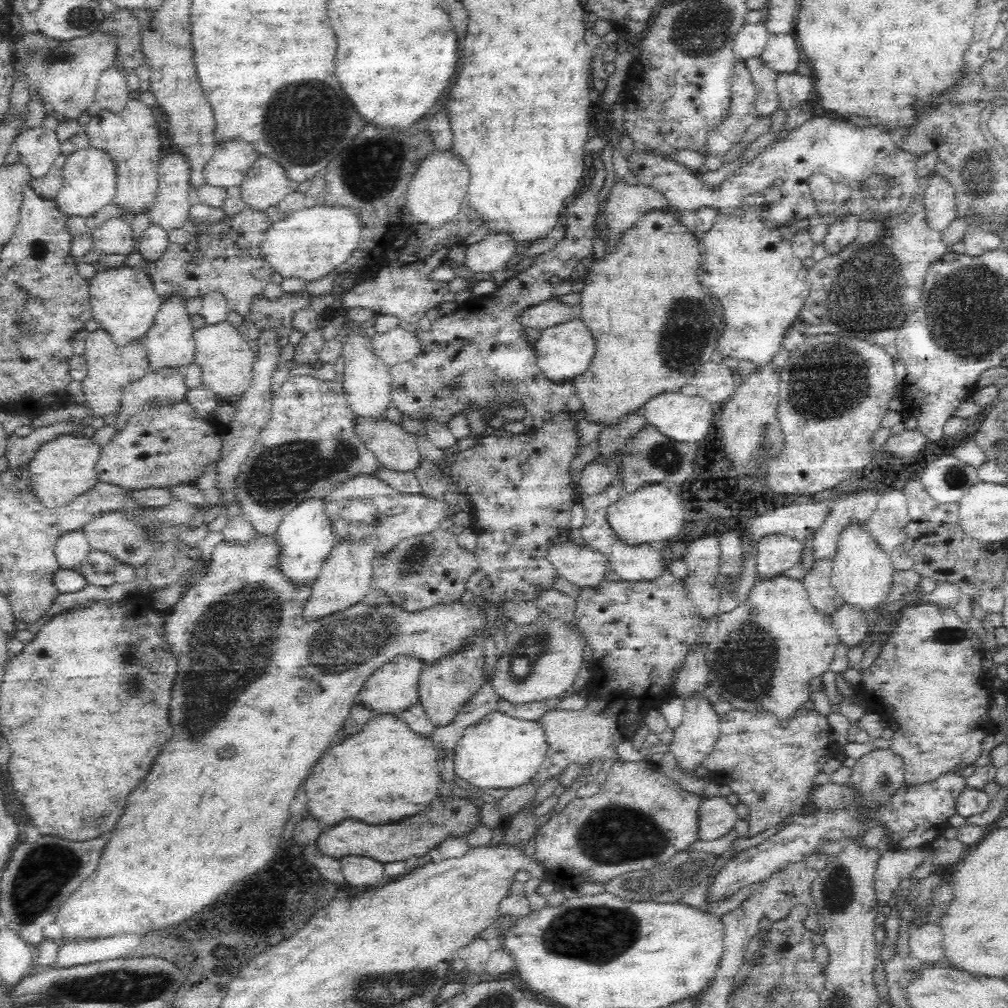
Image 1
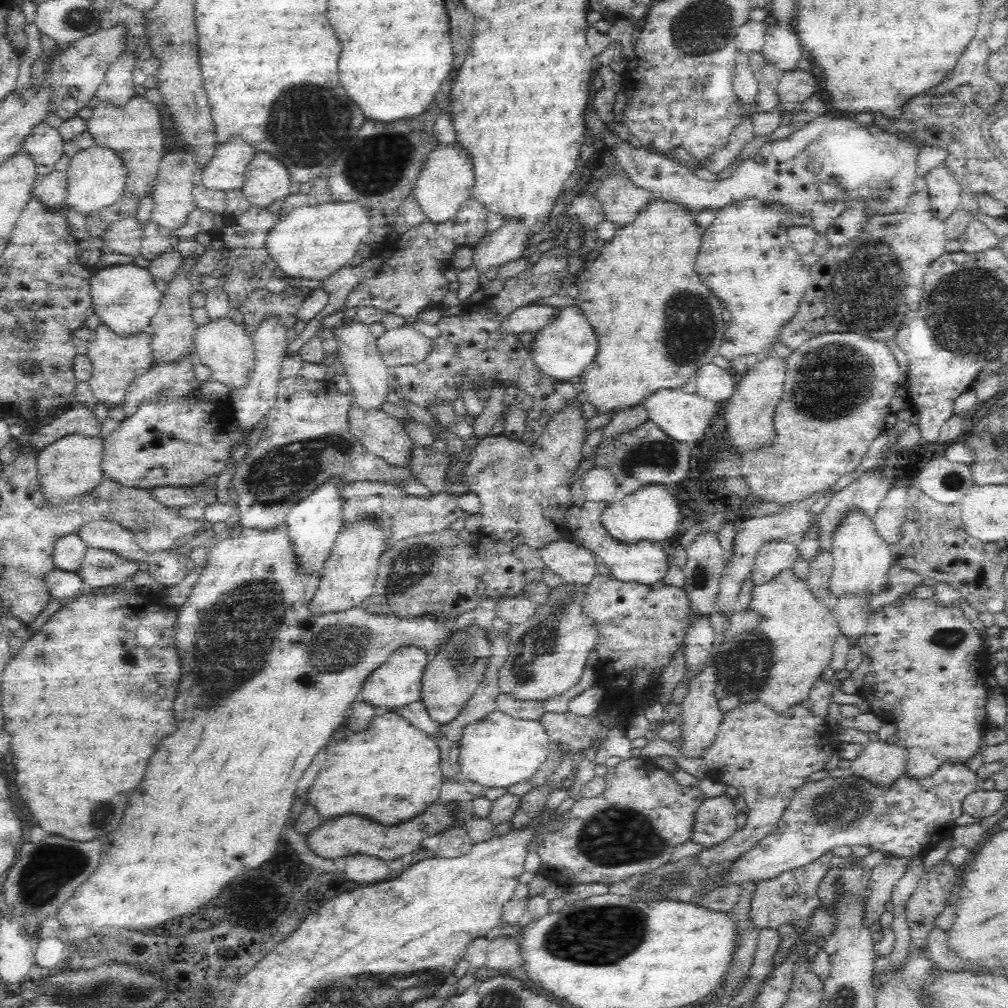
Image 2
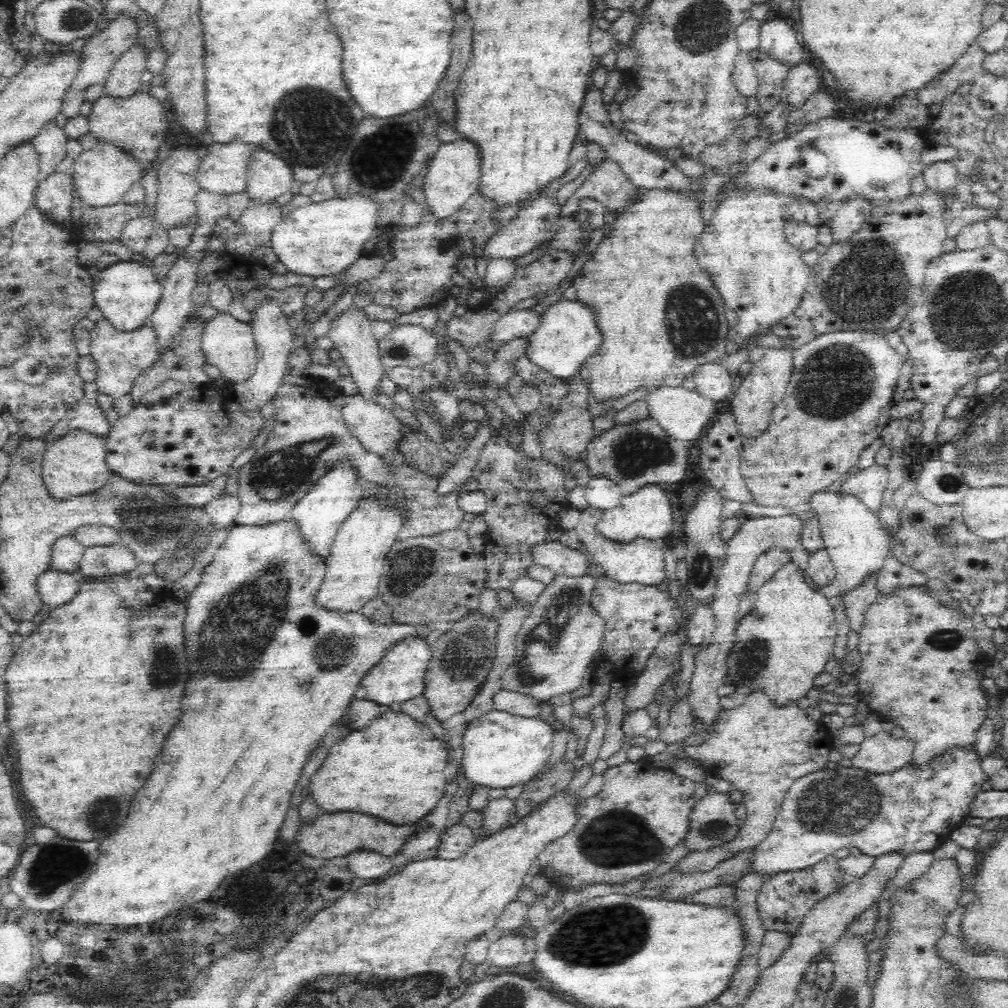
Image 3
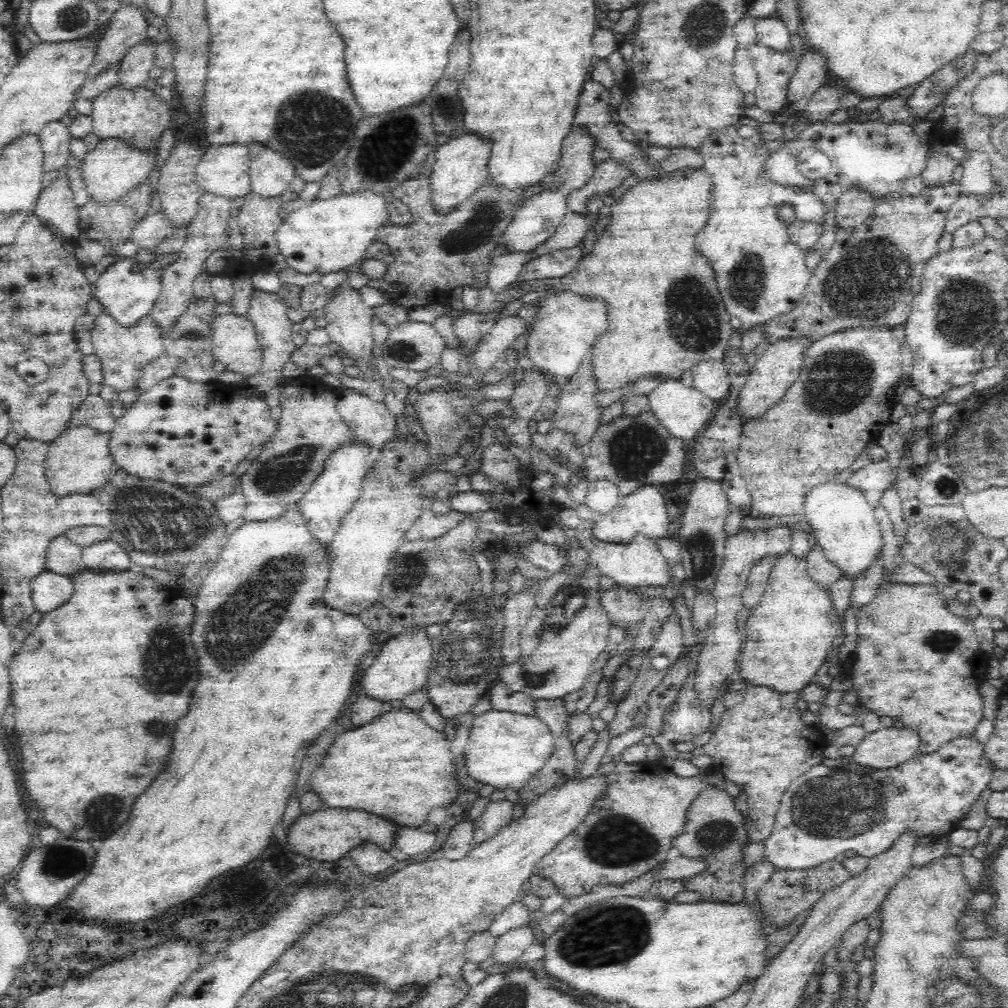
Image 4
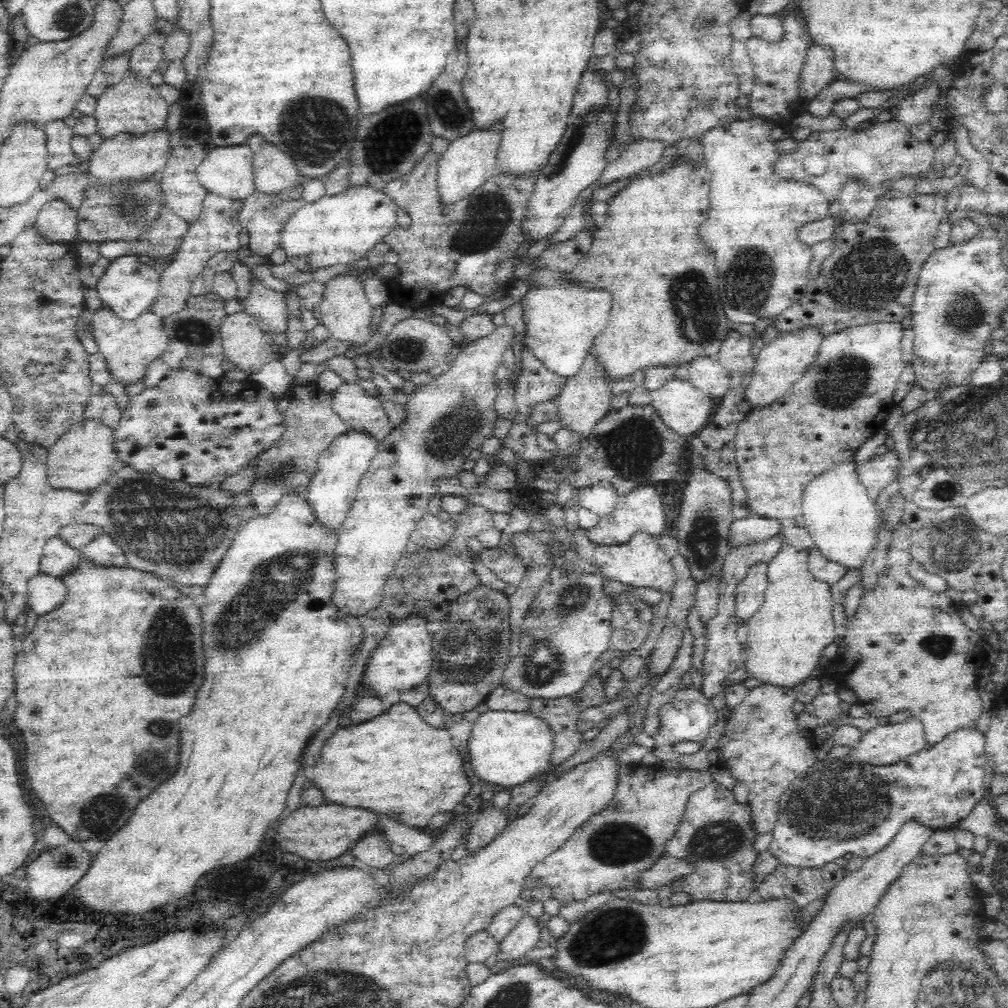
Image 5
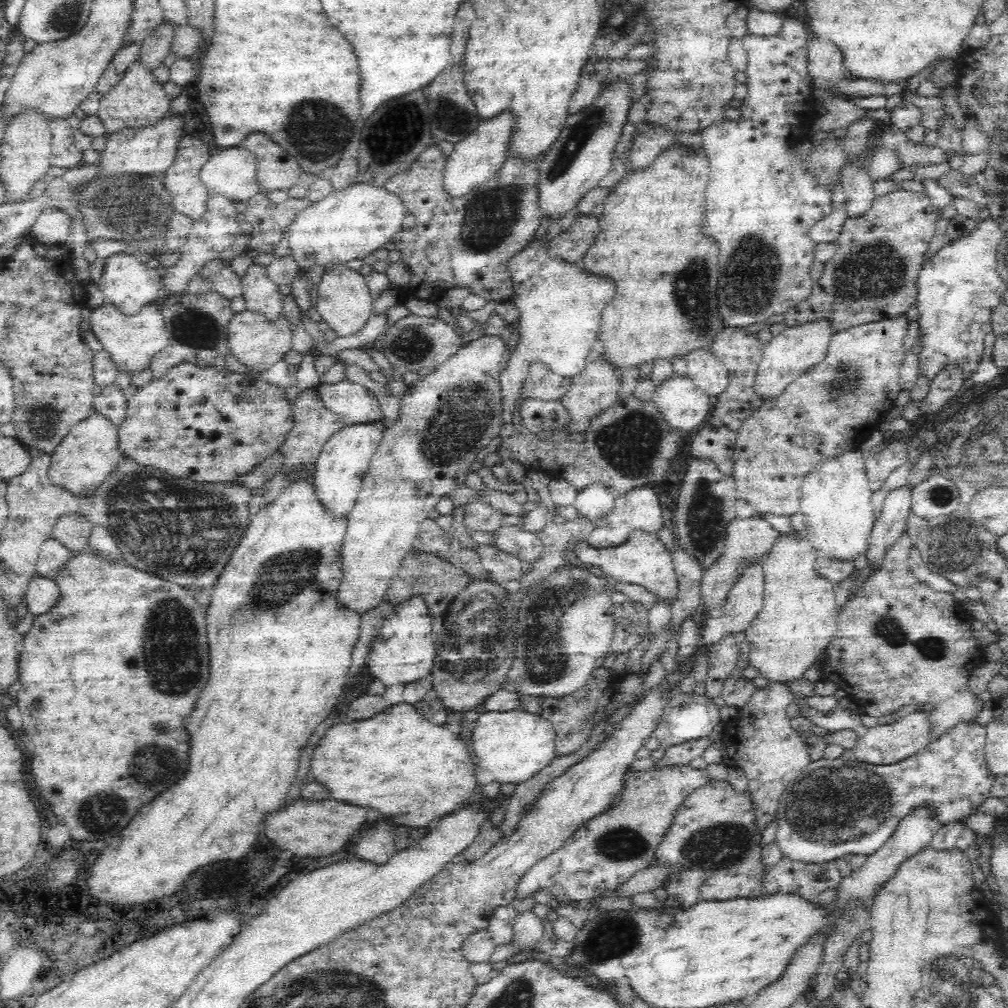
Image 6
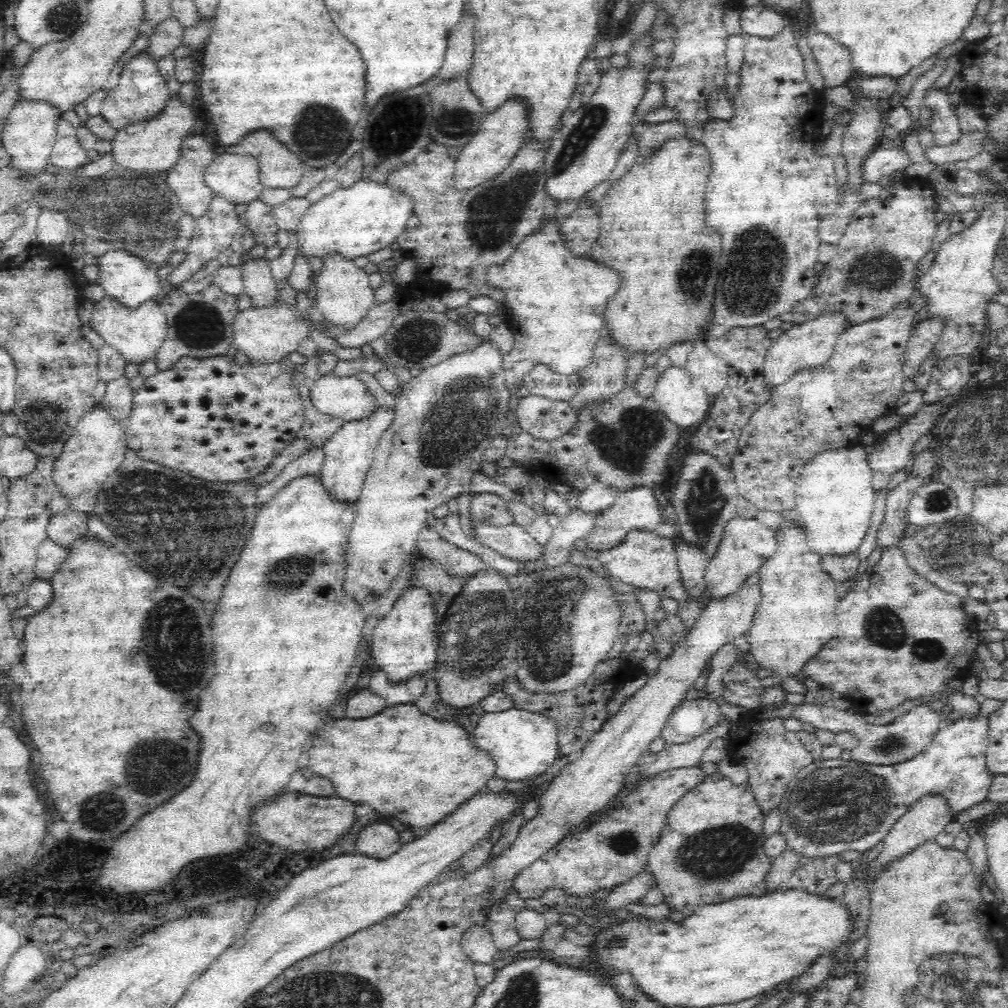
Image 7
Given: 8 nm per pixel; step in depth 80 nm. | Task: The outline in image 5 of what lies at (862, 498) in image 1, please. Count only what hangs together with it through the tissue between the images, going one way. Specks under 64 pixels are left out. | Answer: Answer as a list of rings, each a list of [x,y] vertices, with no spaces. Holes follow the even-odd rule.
[[[896,452],[875,455],[867,463],[856,467],[856,479],[867,490],[870,500],[875,503],[882,490],[891,484],[893,475],[900,466],[900,458]]]

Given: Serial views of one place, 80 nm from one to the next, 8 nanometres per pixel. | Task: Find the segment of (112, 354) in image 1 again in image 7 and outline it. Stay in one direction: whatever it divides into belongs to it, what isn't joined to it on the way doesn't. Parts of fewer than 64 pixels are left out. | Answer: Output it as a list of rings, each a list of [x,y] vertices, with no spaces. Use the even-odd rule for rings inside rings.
[[[106,295],[95,302],[90,319],[92,328],[105,340],[105,344],[115,350],[125,364],[142,366],[152,360],[167,337],[167,320],[159,301],[148,300],[136,310],[128,310],[119,302]]]

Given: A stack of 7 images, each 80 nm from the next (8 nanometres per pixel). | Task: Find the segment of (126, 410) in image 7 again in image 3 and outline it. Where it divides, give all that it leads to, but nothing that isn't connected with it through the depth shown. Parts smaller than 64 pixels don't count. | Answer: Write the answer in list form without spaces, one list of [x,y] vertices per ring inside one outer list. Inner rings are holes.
[[[84,397],[56,423],[56,426],[50,430],[50,434],[44,434],[40,440],[46,444],[52,443],[74,430],[107,437],[110,429],[111,426],[104,412],[98,407],[96,399]]]

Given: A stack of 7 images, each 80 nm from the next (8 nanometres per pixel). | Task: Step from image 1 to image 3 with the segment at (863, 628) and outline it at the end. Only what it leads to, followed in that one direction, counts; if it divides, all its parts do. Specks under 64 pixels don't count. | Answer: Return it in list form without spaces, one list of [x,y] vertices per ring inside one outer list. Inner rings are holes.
[[[875,575],[859,588],[850,590],[842,596],[841,605],[845,614],[845,619],[849,627],[854,632],[860,632],[864,626],[864,614],[868,606],[874,603],[878,598],[877,576]]]

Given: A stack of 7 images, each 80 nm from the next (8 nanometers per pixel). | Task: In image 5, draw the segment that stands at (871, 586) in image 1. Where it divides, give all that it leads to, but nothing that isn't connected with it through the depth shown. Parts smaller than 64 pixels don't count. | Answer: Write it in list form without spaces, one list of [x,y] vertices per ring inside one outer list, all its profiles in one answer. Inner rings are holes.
[[[855,460],[814,478],[803,495],[802,515],[814,546],[830,563],[848,569],[860,570],[868,554],[878,544],[879,514],[876,504],[856,479]]]

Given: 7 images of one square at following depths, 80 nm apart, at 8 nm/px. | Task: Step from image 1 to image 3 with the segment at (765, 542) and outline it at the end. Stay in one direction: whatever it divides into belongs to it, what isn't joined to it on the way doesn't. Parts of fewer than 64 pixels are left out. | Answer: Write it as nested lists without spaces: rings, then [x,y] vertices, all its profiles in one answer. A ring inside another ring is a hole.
[[[771,546],[757,556],[747,582],[747,590],[752,596],[763,584],[770,581],[778,570],[792,562],[790,551],[791,549],[786,547]]]

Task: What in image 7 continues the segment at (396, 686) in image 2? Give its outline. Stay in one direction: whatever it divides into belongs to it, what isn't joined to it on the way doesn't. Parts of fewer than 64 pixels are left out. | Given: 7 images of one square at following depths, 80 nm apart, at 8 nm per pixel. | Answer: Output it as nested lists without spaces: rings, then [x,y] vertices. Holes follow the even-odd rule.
[[[406,589],[396,600],[392,610],[373,630],[370,636],[369,664],[376,666],[389,682],[403,683],[409,677],[424,676],[435,668],[437,661],[437,626],[440,619],[435,615],[426,589]]]

